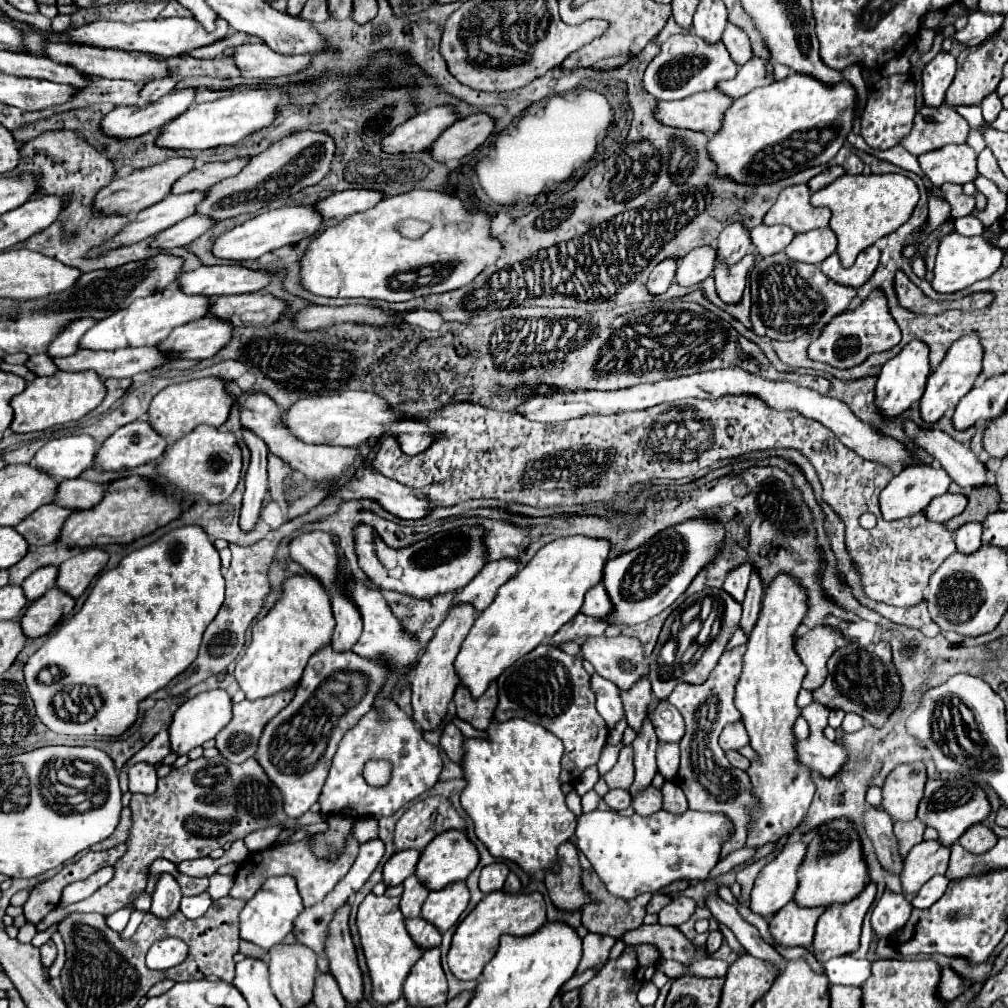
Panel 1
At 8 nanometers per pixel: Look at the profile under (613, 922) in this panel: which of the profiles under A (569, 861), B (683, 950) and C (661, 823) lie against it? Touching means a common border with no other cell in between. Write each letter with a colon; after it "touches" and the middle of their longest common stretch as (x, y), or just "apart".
A: touches (588, 892)
B: touches (629, 930)
C: touches (611, 893)

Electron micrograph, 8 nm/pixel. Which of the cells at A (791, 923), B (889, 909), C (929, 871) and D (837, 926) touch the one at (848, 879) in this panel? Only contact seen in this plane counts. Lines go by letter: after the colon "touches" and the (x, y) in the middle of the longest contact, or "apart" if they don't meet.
A: touches (807, 907)
B: apart
C: apart
D: touches (848, 900)

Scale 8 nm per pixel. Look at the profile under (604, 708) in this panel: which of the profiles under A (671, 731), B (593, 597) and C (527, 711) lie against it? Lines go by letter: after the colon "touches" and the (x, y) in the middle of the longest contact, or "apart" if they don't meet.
A: apart
B: apart
C: touches (595, 705)

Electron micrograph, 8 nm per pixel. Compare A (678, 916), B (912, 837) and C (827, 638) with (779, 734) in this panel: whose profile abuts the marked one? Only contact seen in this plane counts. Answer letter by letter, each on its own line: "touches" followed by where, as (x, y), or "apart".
A: apart
B: apart
C: touches (801, 662)

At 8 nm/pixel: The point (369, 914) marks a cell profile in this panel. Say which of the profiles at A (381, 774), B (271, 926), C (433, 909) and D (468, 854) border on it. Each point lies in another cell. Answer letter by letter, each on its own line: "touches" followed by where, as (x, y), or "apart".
A: apart
B: apart
C: apart
D: apart

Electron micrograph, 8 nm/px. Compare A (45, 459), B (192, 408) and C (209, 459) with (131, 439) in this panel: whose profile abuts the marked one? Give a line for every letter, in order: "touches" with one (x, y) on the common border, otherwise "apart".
A: touches (95, 455)
B: touches (157, 431)
C: touches (163, 453)

